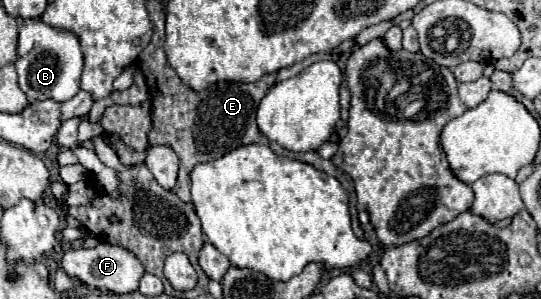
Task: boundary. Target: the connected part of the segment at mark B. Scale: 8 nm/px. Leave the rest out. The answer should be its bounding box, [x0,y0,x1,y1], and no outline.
[16,18,82,102]

